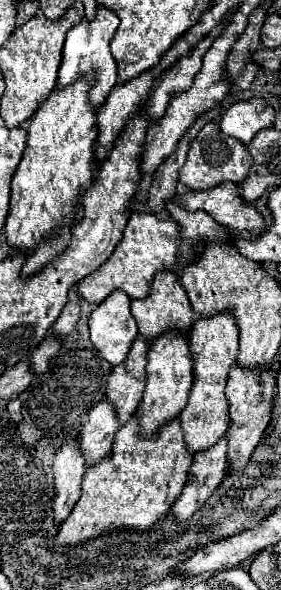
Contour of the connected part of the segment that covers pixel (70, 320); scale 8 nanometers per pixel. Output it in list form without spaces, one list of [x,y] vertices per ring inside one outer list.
[[[72,289],[68,293],[68,303],[64,305],[64,309],[62,309],[60,317],[56,319],[56,323],[52,325],[52,335],[58,337],[58,339],[66,337],[74,329],[78,319],[80,319],[80,295]]]

